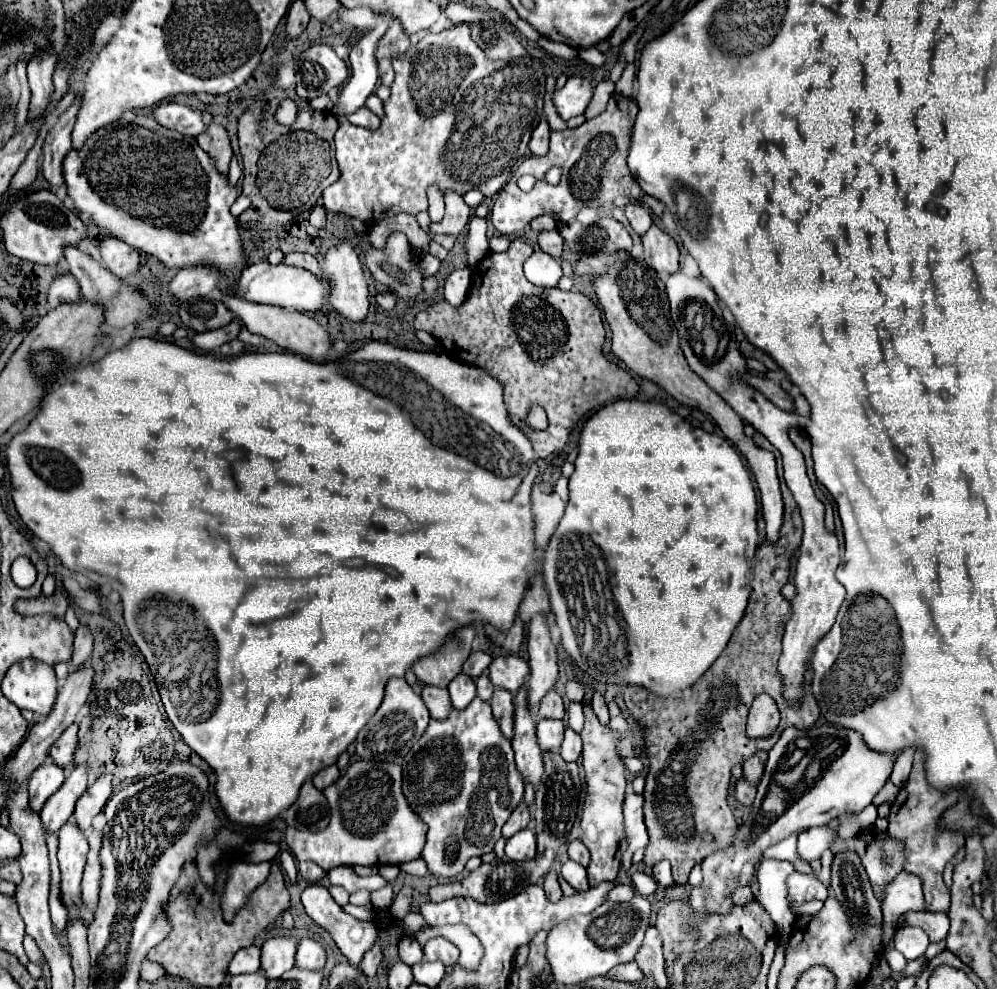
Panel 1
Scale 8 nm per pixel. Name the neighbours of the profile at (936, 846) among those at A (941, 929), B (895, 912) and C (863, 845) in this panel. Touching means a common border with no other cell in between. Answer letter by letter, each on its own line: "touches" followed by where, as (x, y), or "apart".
A: touches (936, 911)
B: touches (921, 885)
C: touches (901, 845)

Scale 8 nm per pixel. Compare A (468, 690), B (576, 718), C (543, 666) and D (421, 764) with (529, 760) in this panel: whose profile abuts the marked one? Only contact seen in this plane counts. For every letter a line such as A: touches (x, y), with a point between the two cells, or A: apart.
A: apart
B: apart
C: touches (527, 699)
D: touches (515, 763)

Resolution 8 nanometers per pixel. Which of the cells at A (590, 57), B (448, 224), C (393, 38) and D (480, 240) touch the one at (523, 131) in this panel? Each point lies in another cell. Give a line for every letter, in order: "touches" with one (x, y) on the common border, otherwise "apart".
A: apart
B: touches (454, 190)
C: touches (404, 53)
D: apart

